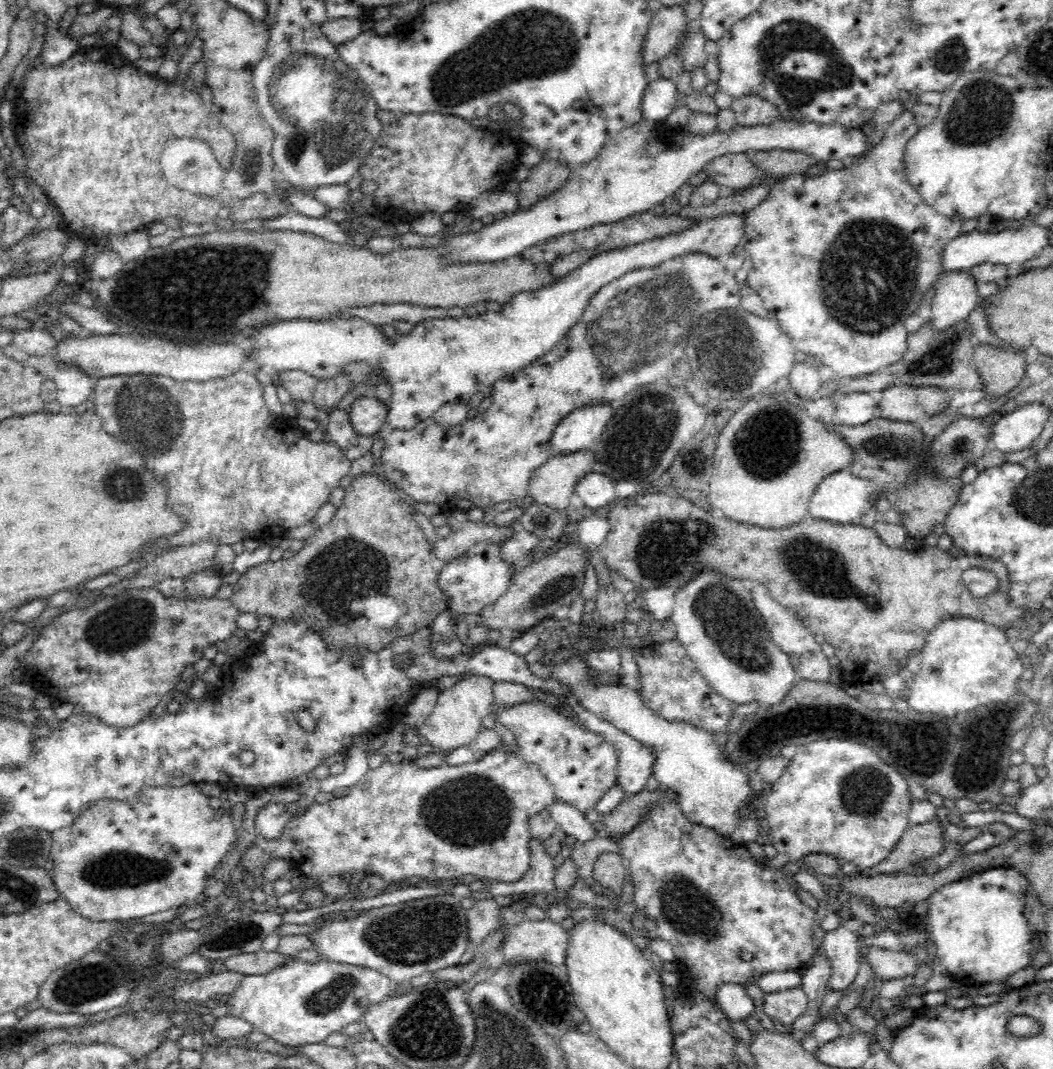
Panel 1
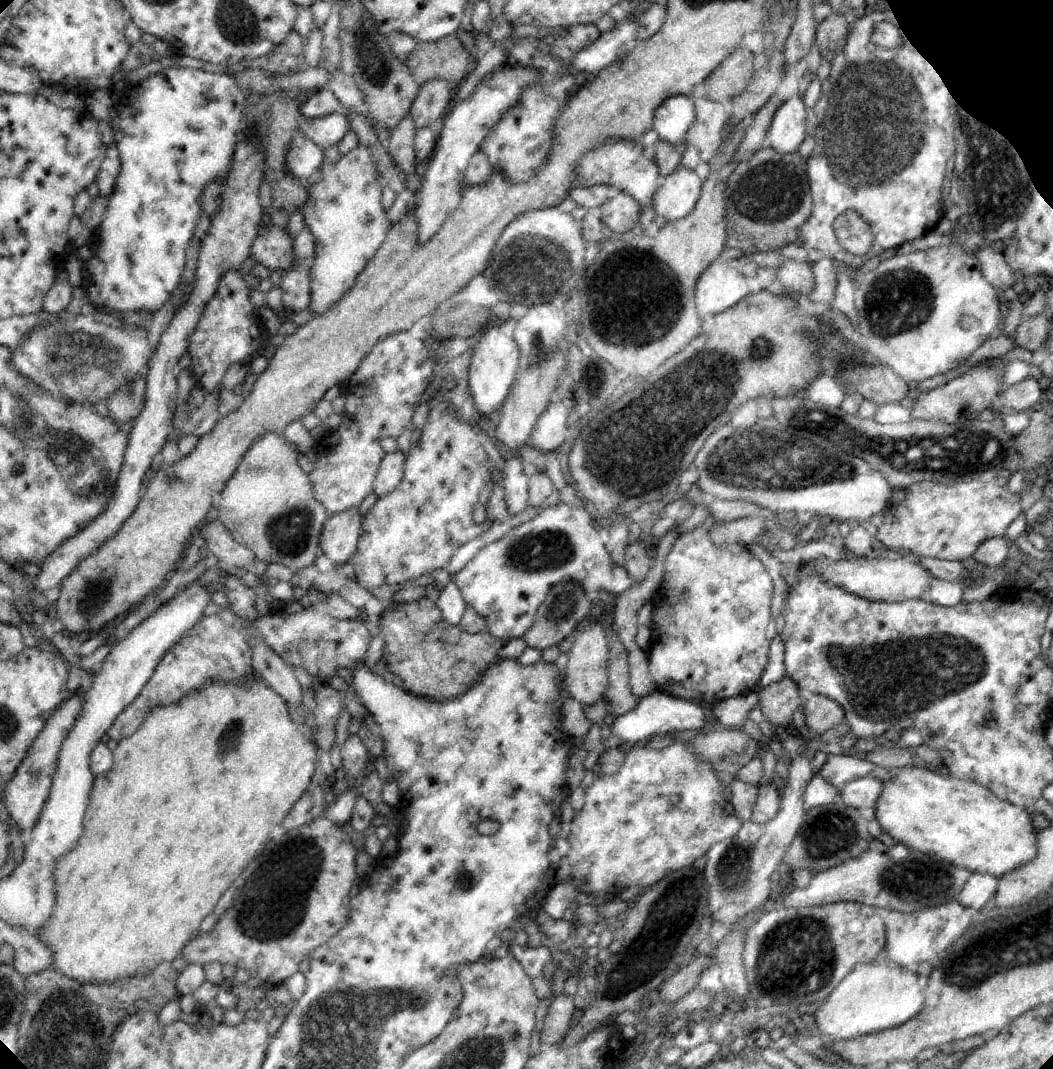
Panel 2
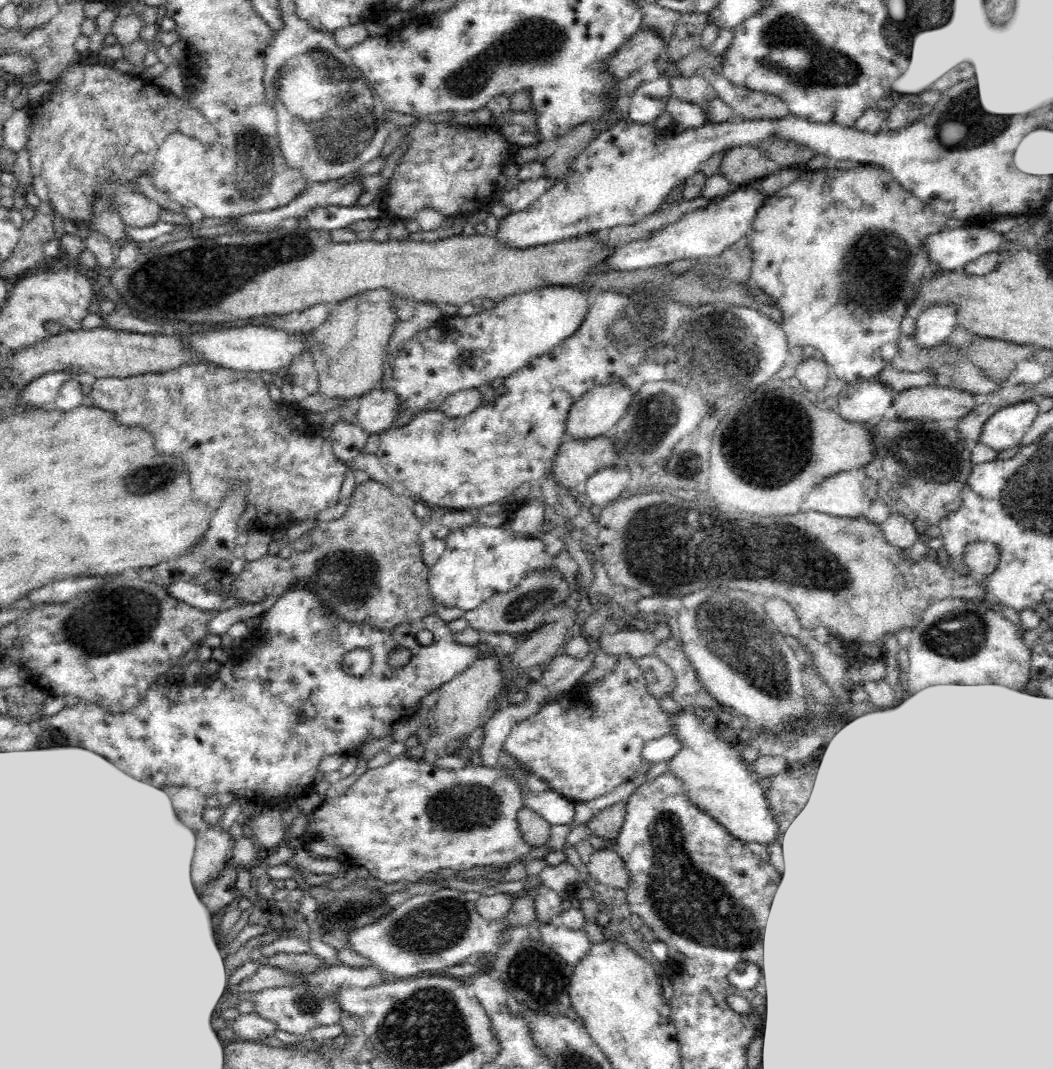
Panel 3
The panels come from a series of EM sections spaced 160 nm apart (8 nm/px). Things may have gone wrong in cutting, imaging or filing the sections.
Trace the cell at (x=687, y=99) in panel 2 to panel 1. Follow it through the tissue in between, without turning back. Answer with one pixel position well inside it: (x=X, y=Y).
(x=957, y=293)

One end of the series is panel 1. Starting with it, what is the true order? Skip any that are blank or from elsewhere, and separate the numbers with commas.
1, 3, 2

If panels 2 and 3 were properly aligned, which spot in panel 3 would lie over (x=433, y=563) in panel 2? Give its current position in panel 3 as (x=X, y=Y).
(x=440, y=490)

